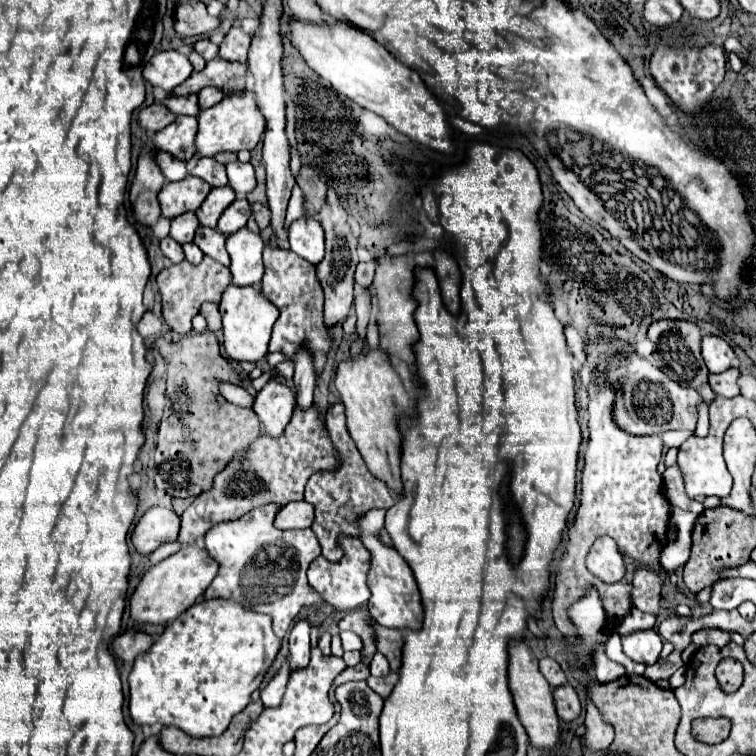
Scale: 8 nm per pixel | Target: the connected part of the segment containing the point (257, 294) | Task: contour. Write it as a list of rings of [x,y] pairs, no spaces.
[[[228,284],[226,290],[222,292],[220,314],[224,318],[224,348],[232,360],[258,362],[268,354],[272,326],[280,312],[266,296],[262,296],[262,292],[258,288]]]

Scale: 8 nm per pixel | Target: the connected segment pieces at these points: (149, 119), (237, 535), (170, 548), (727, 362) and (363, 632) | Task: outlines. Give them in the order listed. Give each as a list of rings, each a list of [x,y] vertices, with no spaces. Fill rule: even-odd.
[[[152,104],[144,110],[140,110],[140,116],[138,116],[140,126],[146,128],[146,130],[152,130],[152,132],[166,128],[174,120],[176,120],[176,116],[168,108],[164,108],[164,104]],[[166,114],[168,114],[168,120],[166,120]]]
[[[266,504],[254,508],[238,520],[228,520],[210,528],[206,534],[206,550],[218,560],[220,570],[204,592],[206,600],[226,598],[236,600],[248,610],[270,614],[274,620],[274,634],[284,638],[290,624],[298,618],[302,608],[318,610],[322,598],[310,590],[306,570],[314,558],[320,556],[320,544],[314,532],[308,530],[278,530],[274,528],[274,516],[284,504]]]
[[[168,542],[168,544],[162,544],[156,552],[152,552],[152,554],[150,554],[152,564],[156,564],[156,562],[160,562],[160,560],[168,558],[168,556],[170,556],[170,554],[174,554],[178,548],[180,548],[180,544],[178,544],[178,542]]]
[[[708,334],[702,338],[702,358],[704,358],[708,370],[712,374],[718,374],[718,372],[728,370],[734,364],[736,354],[722,338]]]
[[[358,608],[354,612],[348,612],[340,620],[338,628],[340,630],[352,630],[360,636],[364,642],[364,647],[361,650],[361,661],[369,665],[377,649],[376,640],[374,640],[374,636],[376,636],[374,634],[374,620],[372,620],[368,608]]]

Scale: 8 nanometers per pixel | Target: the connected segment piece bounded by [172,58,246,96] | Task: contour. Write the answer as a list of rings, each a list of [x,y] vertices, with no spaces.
[[[214,58],[206,64],[204,70],[192,72],[192,76],[174,88],[172,96],[198,94],[204,86],[218,86],[224,94],[238,94],[246,84],[246,68],[240,62],[228,62],[222,58]]]

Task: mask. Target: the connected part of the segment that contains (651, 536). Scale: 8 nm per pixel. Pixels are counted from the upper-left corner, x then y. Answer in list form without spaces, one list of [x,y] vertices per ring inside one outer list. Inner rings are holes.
[[[594,372],[592,382],[588,386],[590,404],[588,404],[588,428],[590,440],[584,456],[582,480],[580,480],[580,506],[576,516],[568,528],[568,542],[566,550],[558,562],[556,572],[556,586],[554,586],[554,600],[552,600],[552,614],[556,628],[562,636],[570,636],[574,632],[572,622],[566,616],[566,608],[576,602],[586,588],[594,586],[600,592],[600,598],[606,608],[606,616],[610,624],[632,608],[632,576],[634,566],[632,560],[642,560],[660,568],[660,552],[666,544],[666,530],[670,522],[670,504],[662,494],[662,476],[658,474],[656,466],[662,458],[662,440],[658,436],[630,436],[622,432],[612,420],[612,404],[616,398],[614,386],[598,386],[598,378],[602,372]],[[614,534],[618,548],[626,550],[624,560],[628,566],[628,574],[618,584],[606,584],[600,578],[592,576],[586,568],[586,554],[596,538]]]

